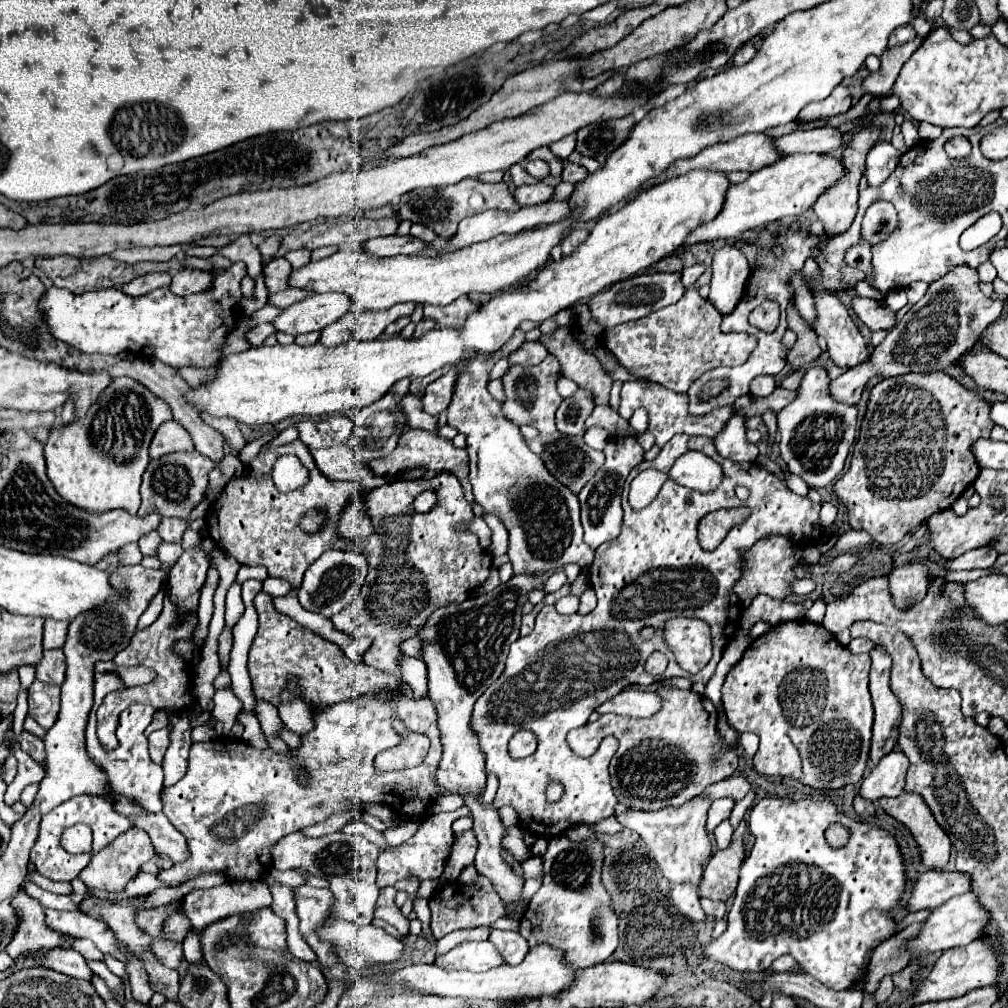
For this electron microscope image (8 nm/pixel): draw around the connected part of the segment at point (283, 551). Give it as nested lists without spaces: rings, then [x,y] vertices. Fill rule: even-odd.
[[[294,440],[274,450],[260,450],[260,454],[250,462],[248,470],[266,474],[266,480],[256,482],[256,480],[250,480],[250,476],[234,478],[226,484],[220,498],[212,504],[216,510],[216,520],[218,520],[218,532],[214,540],[218,548],[234,556],[240,564],[264,566],[268,570],[268,576],[282,578],[292,588],[298,588],[298,582],[302,582],[306,568],[314,560],[318,560],[326,550],[358,550],[358,542],[342,540],[336,534],[340,510],[346,506],[350,494],[356,492],[354,484],[326,478],[316,468],[314,458],[310,456],[308,448],[300,440]],[[282,454],[296,454],[302,460],[302,464],[310,470],[310,482],[286,494],[280,494],[270,478],[270,470],[276,458],[280,458]],[[312,510],[324,512],[324,524],[318,534],[316,532],[310,534],[300,526],[300,520],[306,516],[306,512],[312,512]]]

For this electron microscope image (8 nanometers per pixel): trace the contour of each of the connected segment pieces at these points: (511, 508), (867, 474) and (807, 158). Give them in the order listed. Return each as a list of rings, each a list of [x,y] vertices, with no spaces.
[[[518,328],[498,352],[478,354],[472,360],[464,360],[454,366],[458,370],[458,378],[452,402],[446,410],[448,426],[466,434],[474,498],[484,512],[492,512],[506,526],[510,534],[508,558],[514,572],[546,574],[560,570],[570,562],[576,562],[586,572],[594,560],[594,550],[590,550],[590,546],[582,540],[578,496],[548,472],[542,458],[528,448],[520,428],[502,416],[502,404],[486,390],[492,366],[502,356],[514,352],[522,342],[524,332]]]
[[[944,372],[904,374],[880,380],[870,390],[850,468],[834,484],[836,496],[848,506],[850,526],[854,530],[866,530],[874,542],[888,546],[898,544],[928,516],[950,508],[980,472],[970,452],[970,444],[976,438],[988,438],[992,426],[990,404],[984,402],[974,390],[968,390],[964,384]]]
[[[790,154],[778,164],[752,172],[746,182],[732,184],[726,194],[722,212],[702,228],[694,230],[686,244],[698,244],[718,238],[738,238],[744,230],[762,230],[766,224],[776,222],[784,216],[800,216],[820,198],[822,192],[836,186],[846,174],[844,164],[830,154]]]

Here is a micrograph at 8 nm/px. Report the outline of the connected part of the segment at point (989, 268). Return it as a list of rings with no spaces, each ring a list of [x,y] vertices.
[[[989,260],[984,264],[981,264],[977,268],[977,272],[981,282],[992,282],[997,277],[996,269],[992,266]]]

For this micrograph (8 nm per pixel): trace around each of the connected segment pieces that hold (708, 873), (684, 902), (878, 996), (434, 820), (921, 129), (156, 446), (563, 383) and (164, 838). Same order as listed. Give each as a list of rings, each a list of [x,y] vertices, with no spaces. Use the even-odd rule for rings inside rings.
[[[741,821],[734,831],[732,842],[728,848],[718,850],[708,860],[702,882],[700,882],[700,896],[714,901],[727,901],[736,890],[738,884],[738,870],[744,860],[744,833],[747,824]]]
[[[690,882],[686,884],[670,884],[670,900],[672,904],[690,920],[704,920],[704,910],[700,906],[700,898],[698,898],[698,888]]]
[[[885,976],[881,981],[879,988],[873,994],[876,1003],[882,1003],[892,994],[895,986],[891,976]]]
[[[465,805],[453,812],[432,814],[430,818],[426,818],[420,824],[418,832],[408,842],[404,842],[398,848],[384,850],[378,856],[378,886],[380,888],[394,886],[396,882],[406,880],[406,878],[418,878],[420,882],[422,880],[438,880],[442,876],[442,872],[444,872],[446,860],[450,856],[450,848],[452,848],[452,842],[454,842],[452,822],[458,818],[470,815],[471,812]]]
[[[921,122],[918,126],[918,133],[921,140],[934,140],[940,136],[943,129],[927,122]]]
[[[168,420],[164,424],[160,424],[160,428],[156,430],[152,444],[150,444],[150,458],[158,458],[170,452],[186,452],[194,448],[194,442],[190,438],[190,434],[186,432],[186,428],[176,422],[176,420]]]
[[[560,378],[558,380],[558,392],[560,392],[560,396],[562,398],[568,398],[568,396],[572,396],[574,392],[578,392],[578,384],[576,382],[572,382],[570,378]]]
[[[122,804],[122,812],[130,814],[130,820],[134,820],[136,828],[142,828],[150,834],[152,844],[160,856],[170,858],[174,864],[190,858],[186,838],[170,824],[170,820],[162,812],[158,812],[158,814],[138,812],[138,808],[134,808],[130,804]]]

